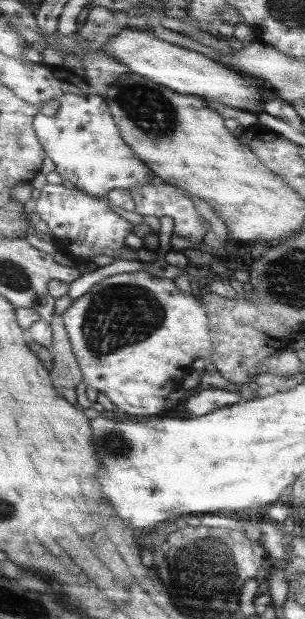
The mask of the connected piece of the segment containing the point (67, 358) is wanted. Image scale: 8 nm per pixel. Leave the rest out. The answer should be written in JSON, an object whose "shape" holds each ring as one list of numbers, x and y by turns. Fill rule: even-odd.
{"shape":[[53,310,49,326,52,332,51,343,47,346,51,356,51,367,47,370,50,382,64,400,74,404,76,402,74,388,81,382,81,374,72,354,60,313]]}

